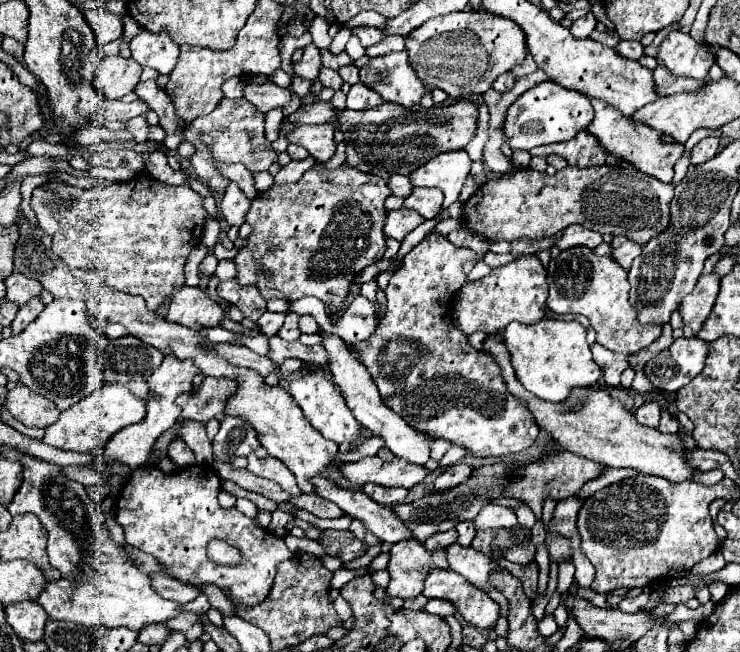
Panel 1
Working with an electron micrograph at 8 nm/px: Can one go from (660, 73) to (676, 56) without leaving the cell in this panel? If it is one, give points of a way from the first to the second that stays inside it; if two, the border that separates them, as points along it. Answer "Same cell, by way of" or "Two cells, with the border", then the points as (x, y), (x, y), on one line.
Two cells, with the border (658, 64), (665, 66), (671, 72), (671, 75), (677, 77), (690, 77), (691, 79), (706, 80)

